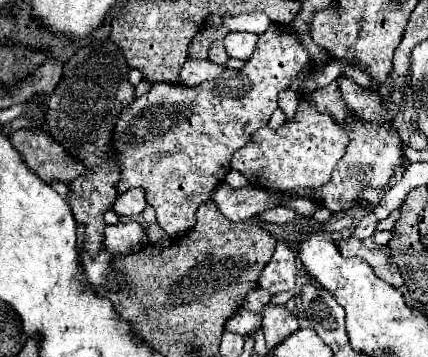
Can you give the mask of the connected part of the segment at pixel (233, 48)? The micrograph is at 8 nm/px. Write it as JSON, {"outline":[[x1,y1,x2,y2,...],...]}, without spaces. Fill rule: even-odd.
{"outline":[[248,32,228,34,228,38,224,38,226,54,228,54,228,58,248,60,252,56,252,50,254,50,256,42,258,42,258,36,256,34,248,34]]}

